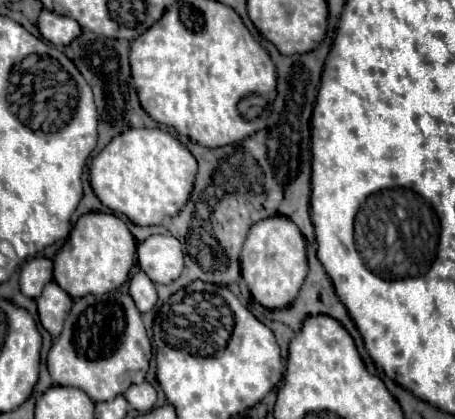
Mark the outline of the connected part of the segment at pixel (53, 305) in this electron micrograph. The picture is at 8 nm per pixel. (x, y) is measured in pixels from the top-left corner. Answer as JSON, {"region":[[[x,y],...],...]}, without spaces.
{"region":[[[51,281],[37,297],[37,311],[39,311],[41,325],[53,337],[57,337],[63,329],[63,321],[67,313],[71,311],[71,297],[55,281]]]}

